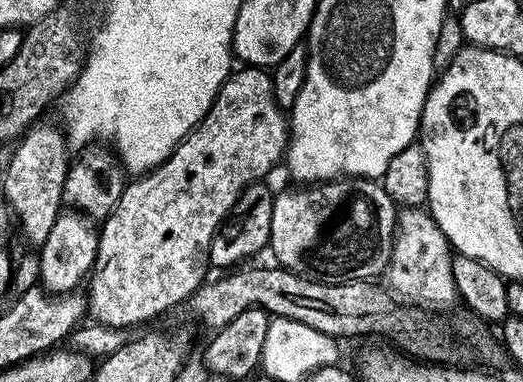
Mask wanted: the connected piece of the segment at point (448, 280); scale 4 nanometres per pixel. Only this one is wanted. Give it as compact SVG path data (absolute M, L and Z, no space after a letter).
M400 208L395 218L395 239L391 242L391 255L385 270L386 288L408 306L422 307L427 311L447 309L457 301L452 256L450 243L426 208Z

